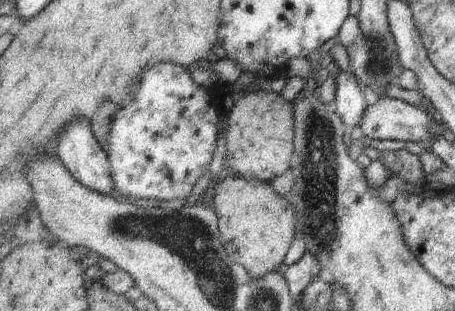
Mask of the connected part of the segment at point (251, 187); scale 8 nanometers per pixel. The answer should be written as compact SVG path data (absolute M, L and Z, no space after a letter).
M236 174L229 175L215 186L215 211L219 218L221 241L229 257L241 264L252 278L262 278L264 274L274 272L286 262L286 254L296 238L297 211L290 204L289 199L276 193L269 183L248 182Z

